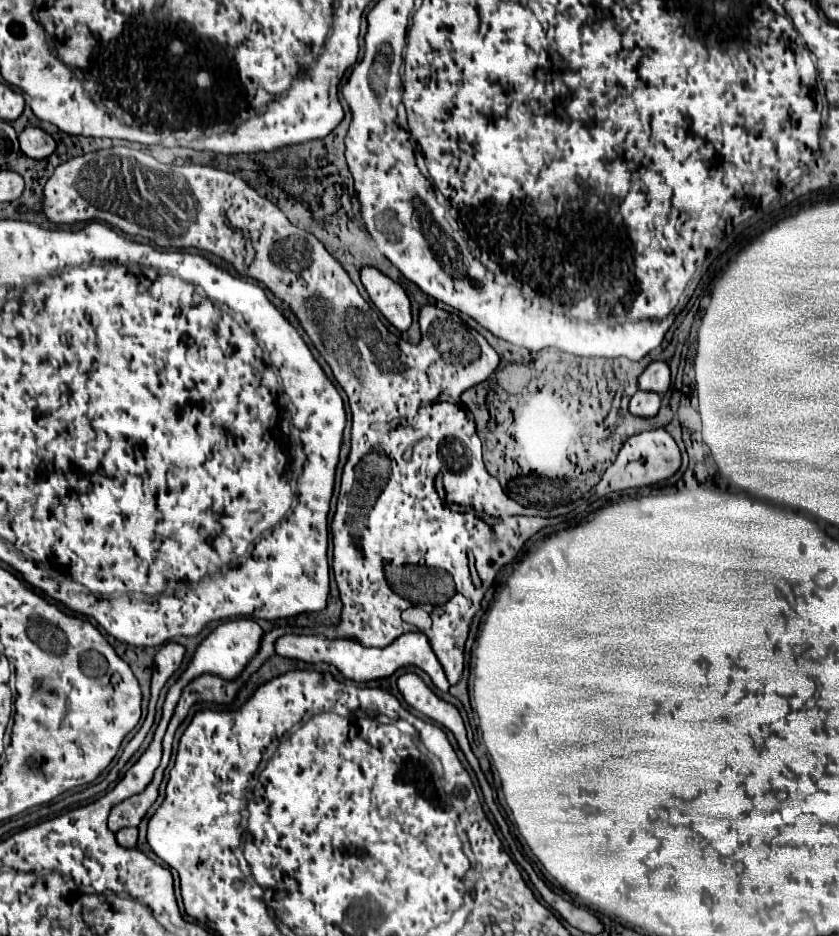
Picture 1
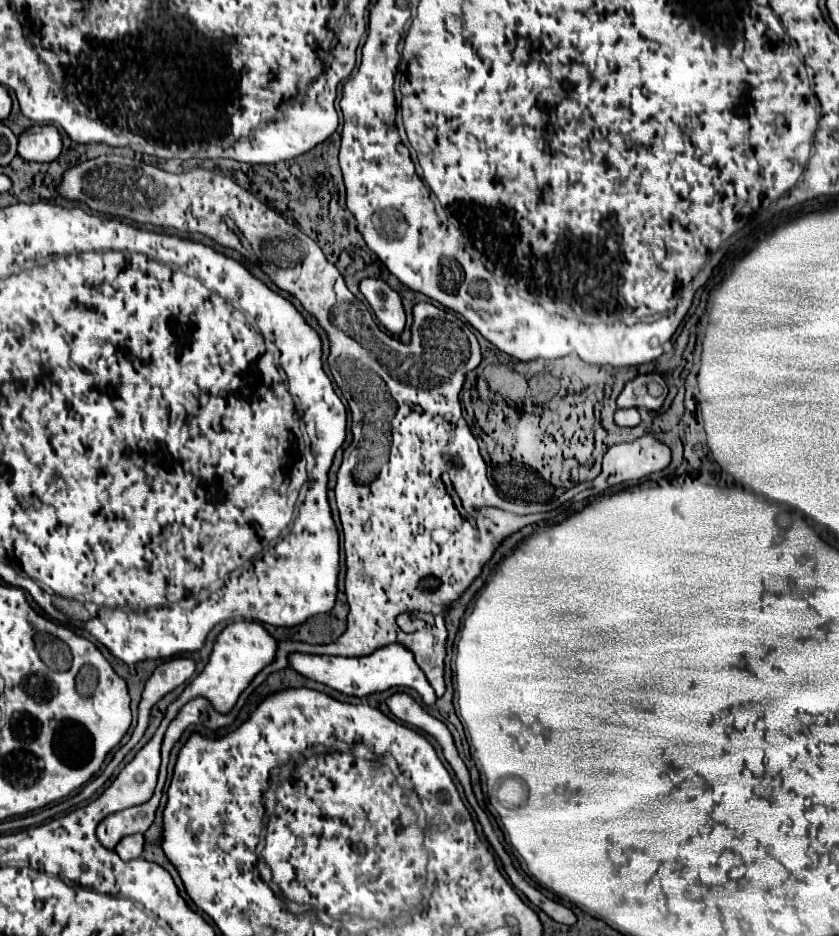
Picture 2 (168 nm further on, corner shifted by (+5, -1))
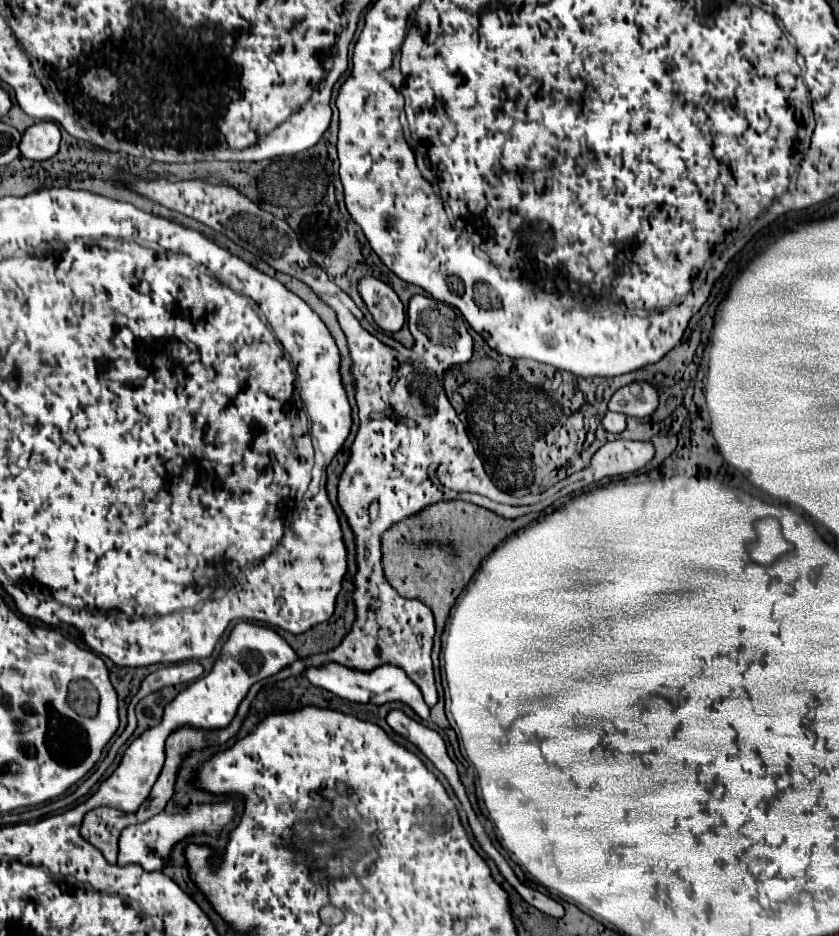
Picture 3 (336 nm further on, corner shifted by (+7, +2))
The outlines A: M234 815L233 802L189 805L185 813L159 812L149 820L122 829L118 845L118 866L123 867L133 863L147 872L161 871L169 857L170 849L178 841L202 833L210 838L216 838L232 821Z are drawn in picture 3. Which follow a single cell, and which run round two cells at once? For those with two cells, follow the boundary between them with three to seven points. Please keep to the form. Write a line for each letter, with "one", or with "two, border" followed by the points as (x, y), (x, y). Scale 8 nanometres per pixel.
A: one

